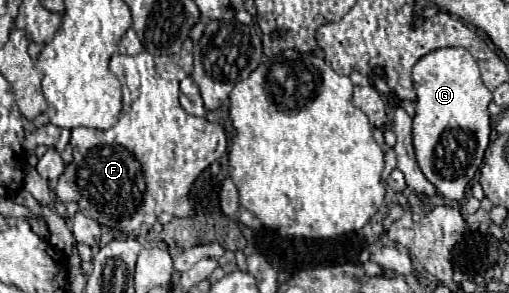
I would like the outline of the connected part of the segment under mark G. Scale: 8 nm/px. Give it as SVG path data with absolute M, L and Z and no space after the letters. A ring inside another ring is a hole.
M463 47L437 49L421 57L413 67L413 85L417 91L413 117L417 163L443 197L459 201L489 145L491 121L487 105L493 95L481 81L477 61Z

